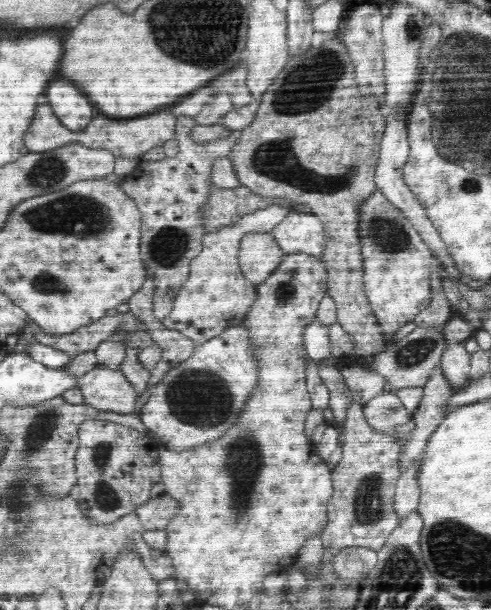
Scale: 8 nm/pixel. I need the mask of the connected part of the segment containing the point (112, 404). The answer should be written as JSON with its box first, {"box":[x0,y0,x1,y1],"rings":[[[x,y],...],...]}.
{"box":[77,365,138,414],"rings":[[[96,365],[91,371],[87,371],[78,379],[77,387],[83,395],[83,404],[95,406],[101,411],[116,411],[126,414],[135,413],[137,409],[138,391],[123,374],[122,368],[111,370],[111,368]]]}

